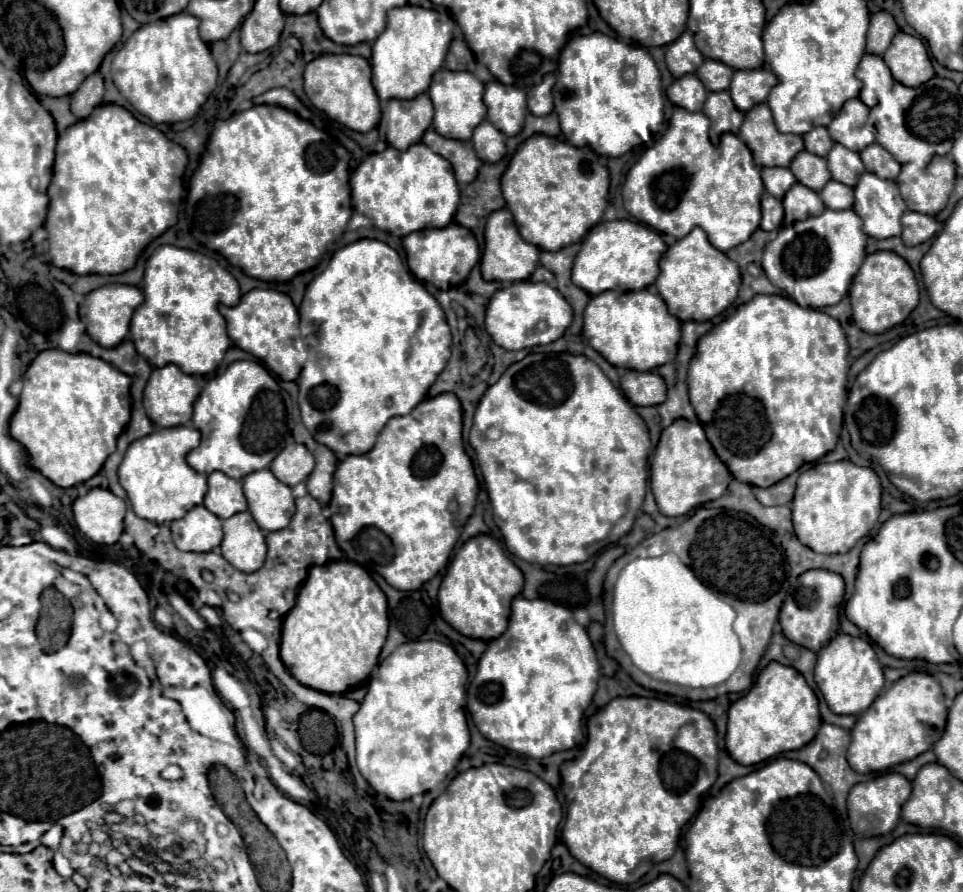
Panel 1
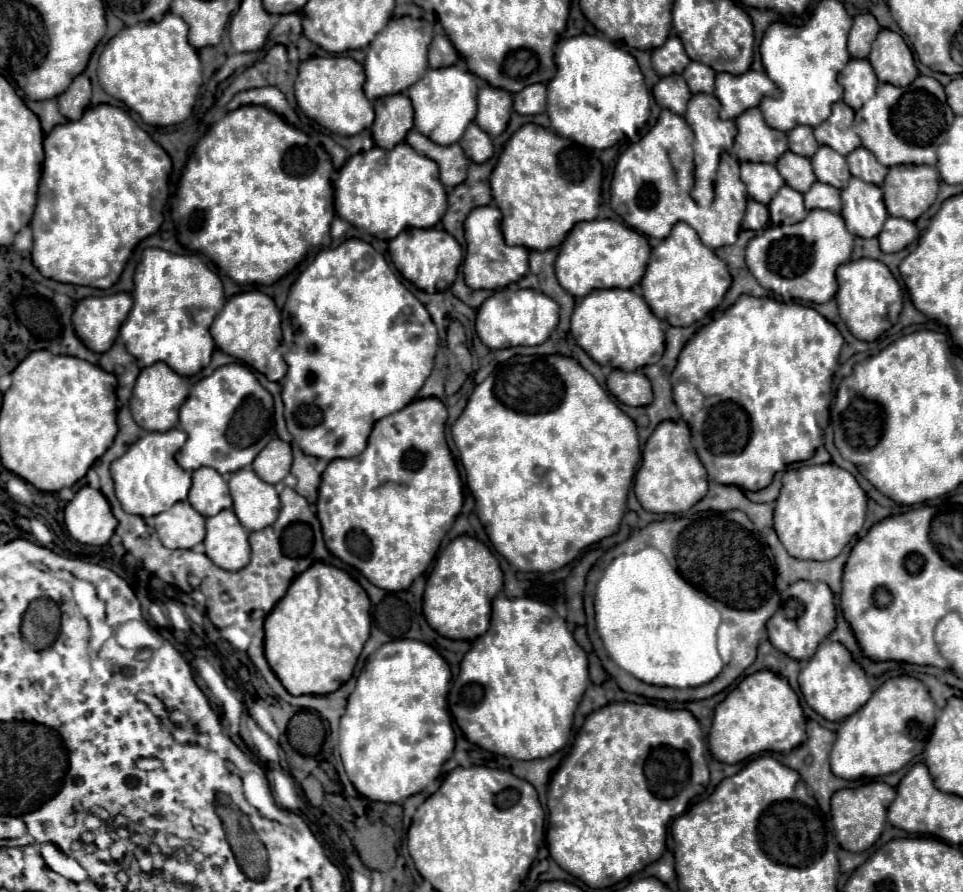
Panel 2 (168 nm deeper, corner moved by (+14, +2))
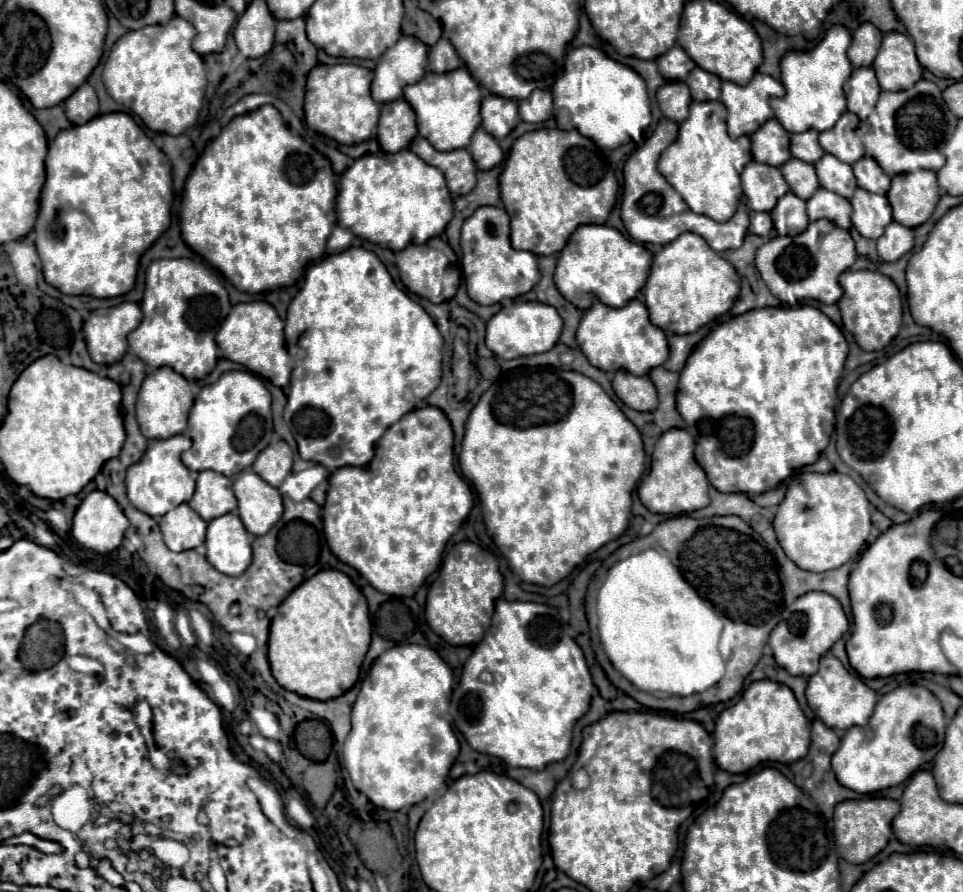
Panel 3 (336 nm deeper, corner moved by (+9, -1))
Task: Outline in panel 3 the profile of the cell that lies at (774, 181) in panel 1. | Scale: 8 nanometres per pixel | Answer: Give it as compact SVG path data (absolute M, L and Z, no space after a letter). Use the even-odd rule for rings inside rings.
M751 161L741 175L743 193L747 197L747 207L753 211L771 211L779 197L783 197L789 187L779 171L765 163Z

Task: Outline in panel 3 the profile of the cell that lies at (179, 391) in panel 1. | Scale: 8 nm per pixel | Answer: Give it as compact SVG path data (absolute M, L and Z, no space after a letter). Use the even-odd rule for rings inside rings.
M161 367L145 377L143 387L137 397L137 421L147 439L169 439L171 435L185 433L187 417L193 405L193 393L189 381L179 373L171 371L171 367Z

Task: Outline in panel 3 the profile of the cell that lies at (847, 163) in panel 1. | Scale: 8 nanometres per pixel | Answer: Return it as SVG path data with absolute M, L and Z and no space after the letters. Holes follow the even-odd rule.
M825 153L817 163L815 163L815 171L819 177L821 187L835 191L839 195L843 195L845 199L851 199L857 183L855 183L855 175L851 171L851 165L835 159L835 155Z

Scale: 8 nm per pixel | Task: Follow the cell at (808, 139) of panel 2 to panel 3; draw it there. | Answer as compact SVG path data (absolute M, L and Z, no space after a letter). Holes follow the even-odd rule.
M809 129L805 133L795 133L791 135L791 155L795 159L801 159L805 163L815 163L819 161L825 151L819 147L819 141L817 141L817 131Z

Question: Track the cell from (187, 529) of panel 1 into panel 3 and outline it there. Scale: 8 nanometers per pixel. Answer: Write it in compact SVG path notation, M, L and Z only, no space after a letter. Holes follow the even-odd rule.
M181 503L173 511L159 519L163 541L171 551L187 551L203 545L207 523L191 511L187 503Z

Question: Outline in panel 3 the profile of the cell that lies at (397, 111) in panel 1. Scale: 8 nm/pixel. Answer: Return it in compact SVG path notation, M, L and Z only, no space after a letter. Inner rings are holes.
M405 99L385 103L381 107L378 126L377 139L385 153L407 149L413 137L417 135L415 113L411 111L411 105Z

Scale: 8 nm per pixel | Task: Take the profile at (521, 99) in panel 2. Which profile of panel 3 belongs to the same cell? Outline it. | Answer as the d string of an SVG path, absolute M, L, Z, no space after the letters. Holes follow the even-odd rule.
M533 91L529 99L519 103L519 115L527 123L543 123L551 117L553 99L549 91Z

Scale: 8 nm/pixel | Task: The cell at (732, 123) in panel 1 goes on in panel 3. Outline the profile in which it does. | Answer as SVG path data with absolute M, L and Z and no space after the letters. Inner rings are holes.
M693 101L689 117L679 125L677 139L661 153L657 163L661 175L683 197L693 213L711 217L719 223L725 223L735 215L739 201L743 199L741 171L751 161L749 137L731 139L727 135L725 117L727 109L721 101Z

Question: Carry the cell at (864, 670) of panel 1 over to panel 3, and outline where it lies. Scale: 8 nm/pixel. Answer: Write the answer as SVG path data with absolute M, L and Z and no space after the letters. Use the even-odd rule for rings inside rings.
M825 655L821 659L819 671L809 677L807 683L807 701L809 707L815 711L815 715L831 729L849 729L855 725L867 723L867 719L873 715L877 693L869 689L863 679L855 673L849 673L841 661L835 655Z

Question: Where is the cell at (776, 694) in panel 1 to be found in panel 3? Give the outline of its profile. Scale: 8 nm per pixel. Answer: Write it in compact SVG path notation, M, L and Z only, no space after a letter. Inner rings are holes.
M763 679L751 683L741 699L717 717L715 727L715 761L729 773L747 773L759 763L795 763L807 755L809 723L793 691L787 685Z

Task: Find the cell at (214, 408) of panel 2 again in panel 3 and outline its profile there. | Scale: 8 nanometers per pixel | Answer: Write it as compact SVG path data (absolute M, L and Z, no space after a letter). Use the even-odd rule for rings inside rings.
M249 371L223 373L217 383L205 385L197 395L189 415L187 435L193 441L191 449L181 455L187 469L211 469L229 477L251 467L259 451L263 451L273 437L269 391L261 379Z

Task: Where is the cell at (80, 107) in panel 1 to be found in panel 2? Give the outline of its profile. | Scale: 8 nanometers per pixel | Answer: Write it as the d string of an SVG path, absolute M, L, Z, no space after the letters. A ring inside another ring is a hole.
M80 74L72 80L72 84L66 88L66 92L62 92L58 96L58 106L60 112L68 118L68 120L78 120L82 116L82 112L90 106L90 80L86 74Z

